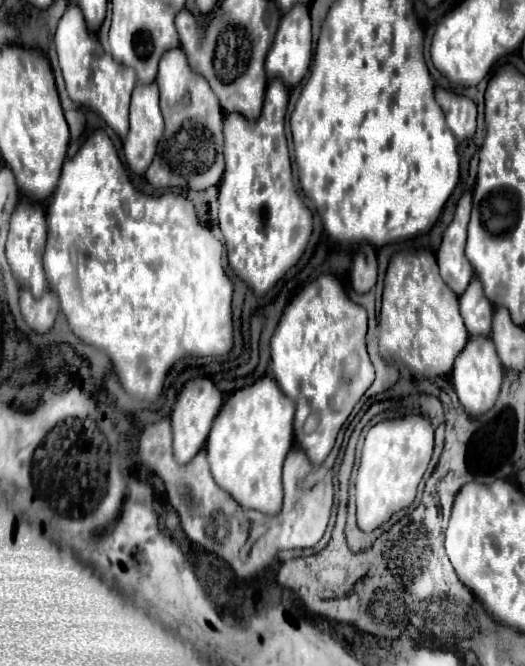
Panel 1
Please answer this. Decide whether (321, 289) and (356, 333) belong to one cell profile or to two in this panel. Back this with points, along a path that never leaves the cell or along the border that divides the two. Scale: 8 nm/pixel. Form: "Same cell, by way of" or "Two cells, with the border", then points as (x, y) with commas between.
Same cell, by way of (345, 307)

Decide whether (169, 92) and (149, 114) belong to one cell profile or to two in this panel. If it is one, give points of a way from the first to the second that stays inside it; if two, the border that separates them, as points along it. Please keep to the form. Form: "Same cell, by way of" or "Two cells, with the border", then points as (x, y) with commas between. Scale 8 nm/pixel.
Two cells, with the border (155, 81), (159, 88), (159, 107), (161, 113), (163, 114), (163, 119), (165, 122), (165, 133), (163, 140)

